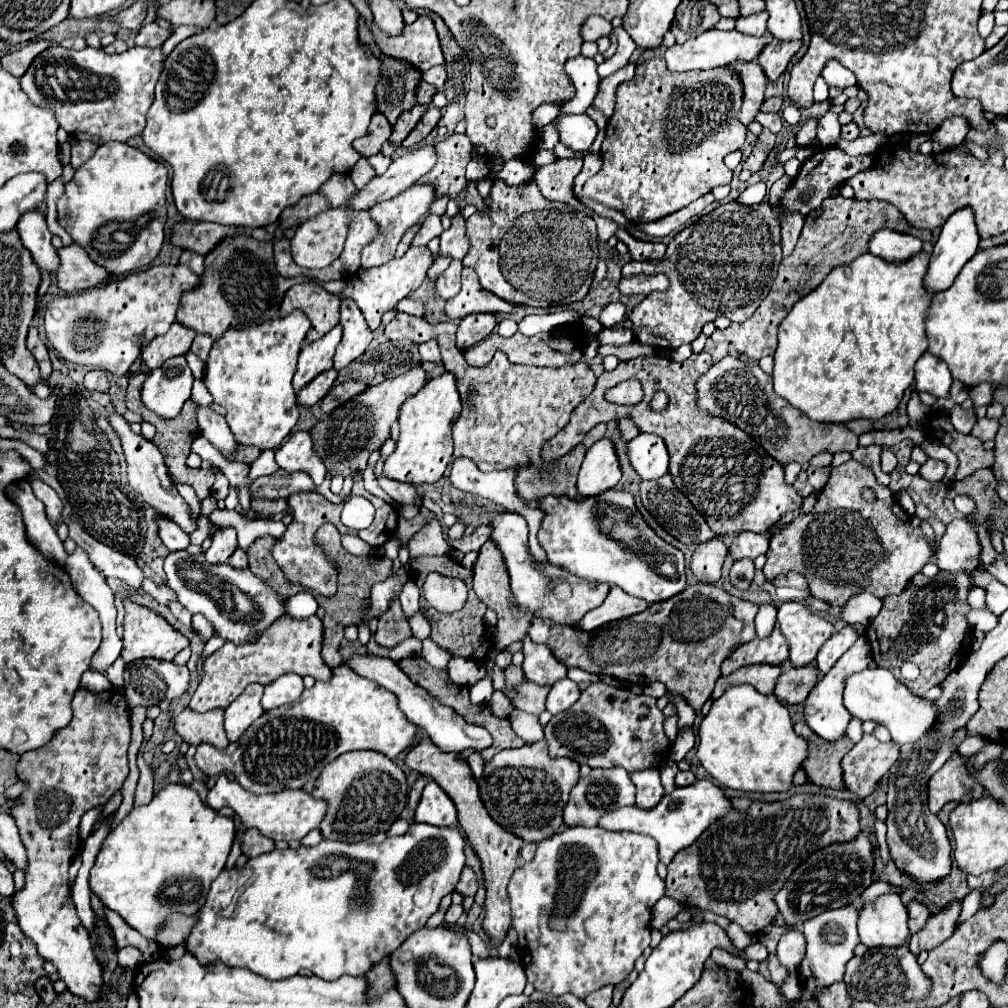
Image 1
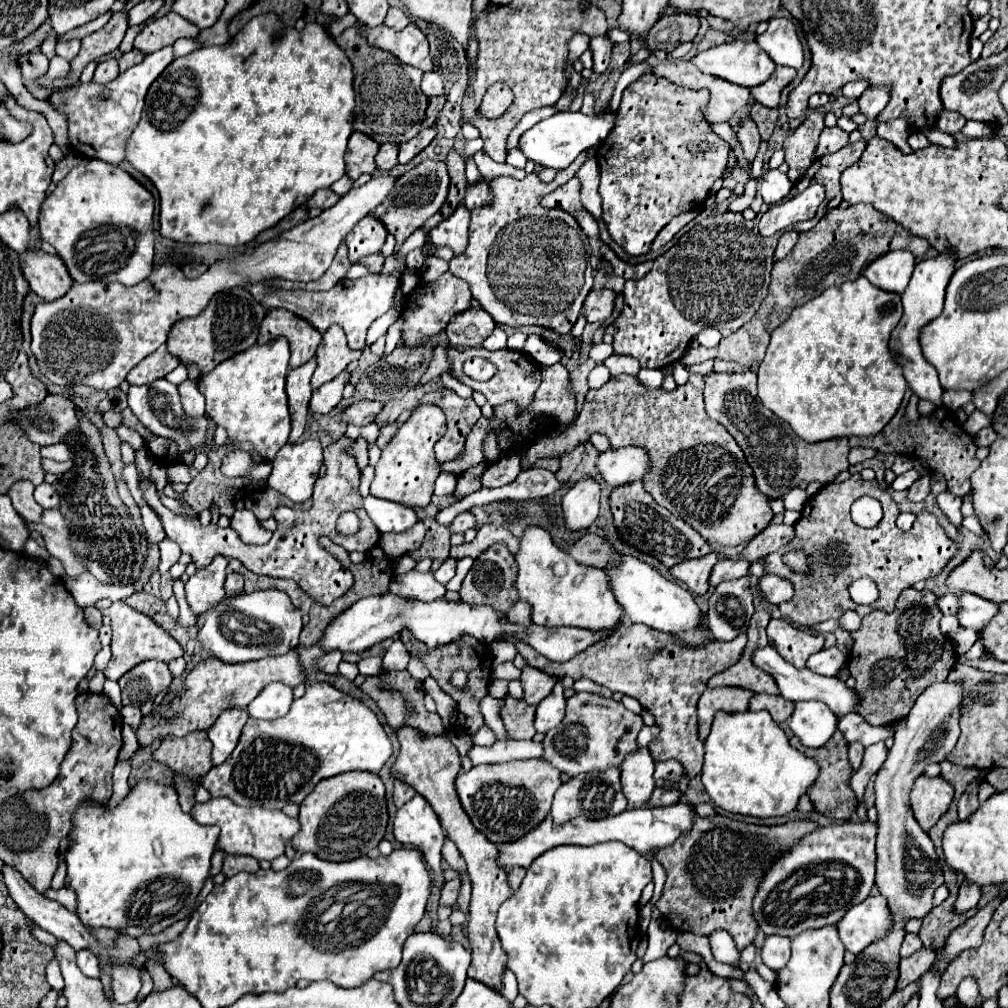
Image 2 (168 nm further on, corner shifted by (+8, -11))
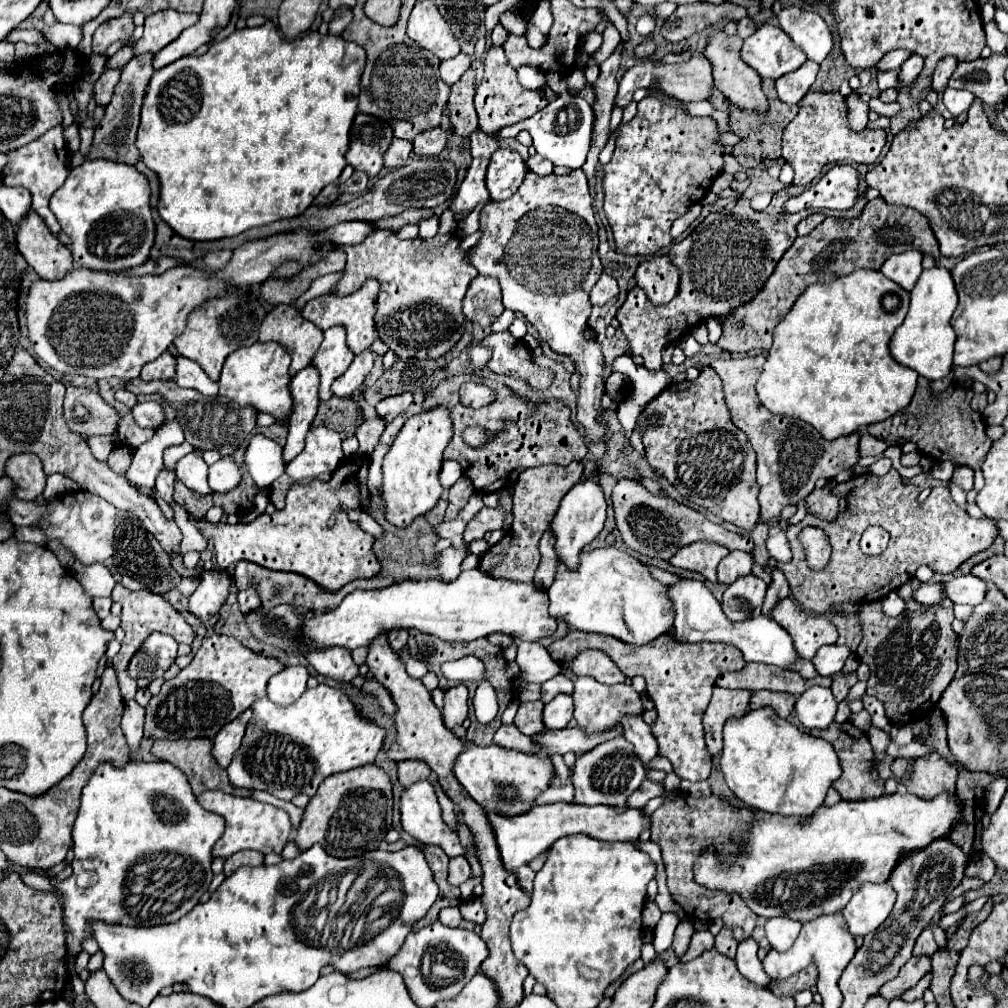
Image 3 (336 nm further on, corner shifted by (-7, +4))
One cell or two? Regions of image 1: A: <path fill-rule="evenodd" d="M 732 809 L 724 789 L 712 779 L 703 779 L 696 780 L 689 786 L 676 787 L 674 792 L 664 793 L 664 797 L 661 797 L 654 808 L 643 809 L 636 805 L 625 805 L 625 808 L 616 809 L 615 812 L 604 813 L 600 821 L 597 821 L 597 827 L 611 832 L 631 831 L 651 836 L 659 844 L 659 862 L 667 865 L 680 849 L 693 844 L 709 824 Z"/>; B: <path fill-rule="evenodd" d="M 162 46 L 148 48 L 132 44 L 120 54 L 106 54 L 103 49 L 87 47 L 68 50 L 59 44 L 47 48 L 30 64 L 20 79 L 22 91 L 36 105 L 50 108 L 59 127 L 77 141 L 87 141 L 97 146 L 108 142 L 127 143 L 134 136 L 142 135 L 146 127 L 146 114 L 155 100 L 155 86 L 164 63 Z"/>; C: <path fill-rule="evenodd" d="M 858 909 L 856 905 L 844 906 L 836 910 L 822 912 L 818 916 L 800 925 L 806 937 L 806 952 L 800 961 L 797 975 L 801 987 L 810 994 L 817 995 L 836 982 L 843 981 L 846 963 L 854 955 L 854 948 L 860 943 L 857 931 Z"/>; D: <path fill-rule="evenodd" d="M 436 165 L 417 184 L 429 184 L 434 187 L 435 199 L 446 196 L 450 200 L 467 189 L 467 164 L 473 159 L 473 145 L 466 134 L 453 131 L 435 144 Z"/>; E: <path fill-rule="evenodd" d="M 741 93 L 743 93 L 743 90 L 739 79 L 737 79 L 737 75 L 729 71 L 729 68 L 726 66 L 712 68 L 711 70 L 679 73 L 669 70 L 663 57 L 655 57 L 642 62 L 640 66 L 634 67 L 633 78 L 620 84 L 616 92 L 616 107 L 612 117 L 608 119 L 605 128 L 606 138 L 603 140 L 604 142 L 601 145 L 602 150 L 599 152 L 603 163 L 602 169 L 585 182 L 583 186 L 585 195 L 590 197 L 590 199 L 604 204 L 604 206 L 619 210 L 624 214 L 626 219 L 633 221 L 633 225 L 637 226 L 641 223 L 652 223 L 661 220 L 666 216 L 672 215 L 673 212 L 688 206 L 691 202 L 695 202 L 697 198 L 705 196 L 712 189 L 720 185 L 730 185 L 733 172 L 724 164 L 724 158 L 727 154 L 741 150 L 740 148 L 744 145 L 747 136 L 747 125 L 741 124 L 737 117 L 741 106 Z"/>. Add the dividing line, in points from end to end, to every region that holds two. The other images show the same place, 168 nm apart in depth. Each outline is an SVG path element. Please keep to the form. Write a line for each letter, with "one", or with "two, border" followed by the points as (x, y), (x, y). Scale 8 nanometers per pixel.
A: one
B: one
C: one
D: one
E: one

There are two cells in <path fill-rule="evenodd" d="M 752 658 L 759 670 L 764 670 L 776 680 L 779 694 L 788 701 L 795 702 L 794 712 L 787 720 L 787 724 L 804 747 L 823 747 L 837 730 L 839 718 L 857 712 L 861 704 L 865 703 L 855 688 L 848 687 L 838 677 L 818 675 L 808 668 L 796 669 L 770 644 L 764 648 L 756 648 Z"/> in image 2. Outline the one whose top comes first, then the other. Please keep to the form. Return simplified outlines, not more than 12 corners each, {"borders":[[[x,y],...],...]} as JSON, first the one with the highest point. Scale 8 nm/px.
{"borders":[[[770,644],[753,663],[788,701],[824,702],[836,718],[865,703],[838,677],[796,669]],[[795,702],[787,724],[804,747],[820,748],[838,720],[824,702]]]}

